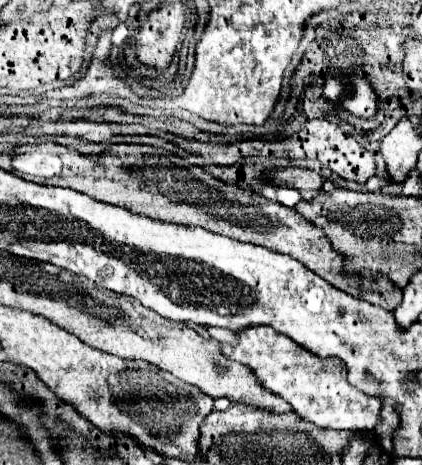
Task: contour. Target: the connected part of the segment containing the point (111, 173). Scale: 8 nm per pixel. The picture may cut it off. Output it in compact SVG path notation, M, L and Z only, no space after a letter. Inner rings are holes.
M46 142L42 144L46 150L56 150L56 154L62 158L62 174L54 178L34 178L24 176L32 182L40 184L52 184L52 186L64 186L72 188L76 192L88 194L96 200L110 202L116 206L124 206L132 212L146 214L150 218L166 220L166 222L178 222L178 224L192 224L202 226L210 232L218 232L222 236L250 242L256 246L270 248L280 254L288 254L296 260L300 260L306 268L328 280L332 286L352 294L354 298L368 300L370 304L394 310L402 302L402 290L394 286L386 276L378 278L362 278L362 276L346 276L342 272L342 256L332 250L328 244L324 232L320 228L314 228L308 224L300 214L296 214L292 208L286 208L278 202L272 202L252 190L242 190L234 182L224 182L214 178L210 172L206 172L200 166L182 168L180 166L128 166L120 168L114 166L114 160L118 158L112 152L104 154L82 154L78 150L72 150L62 144ZM192 170L198 170L198 178L192 174ZM126 172L134 174L134 182L126 180ZM190 174L190 178L188 178ZM126 180L126 182L124 182Z

